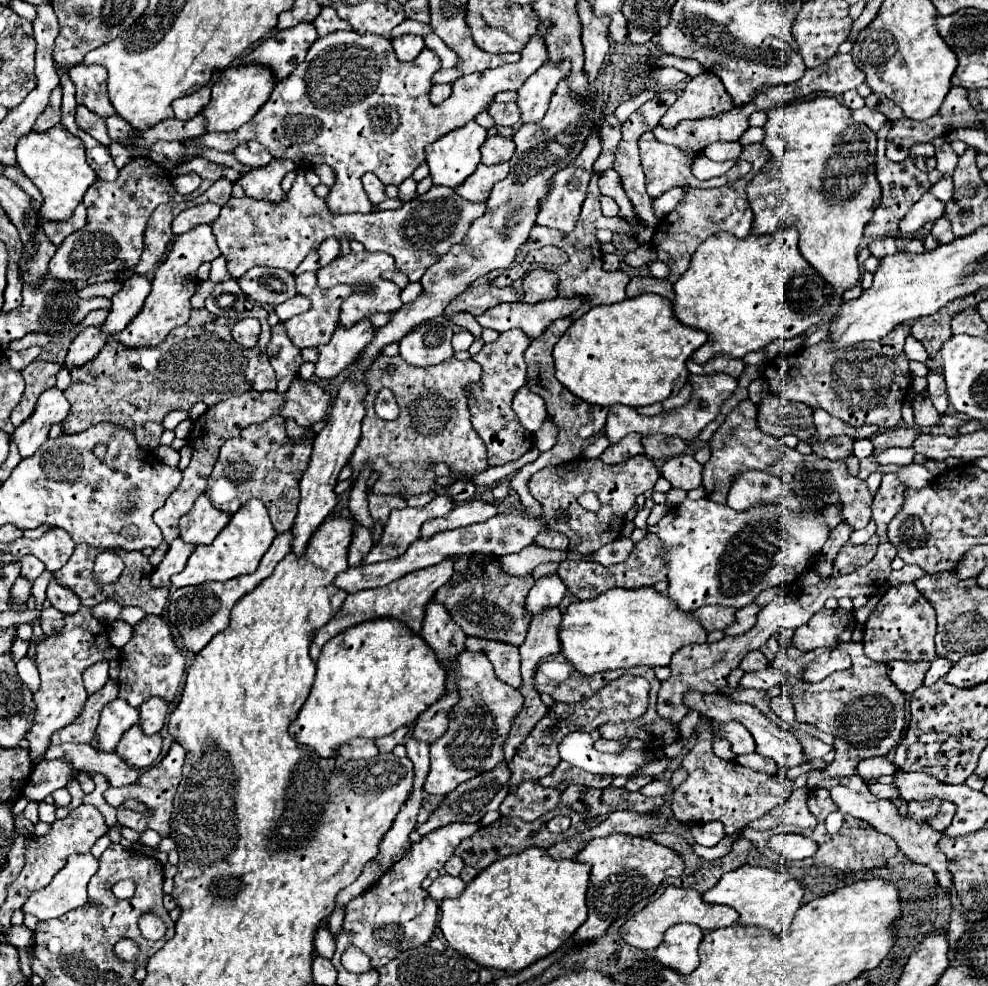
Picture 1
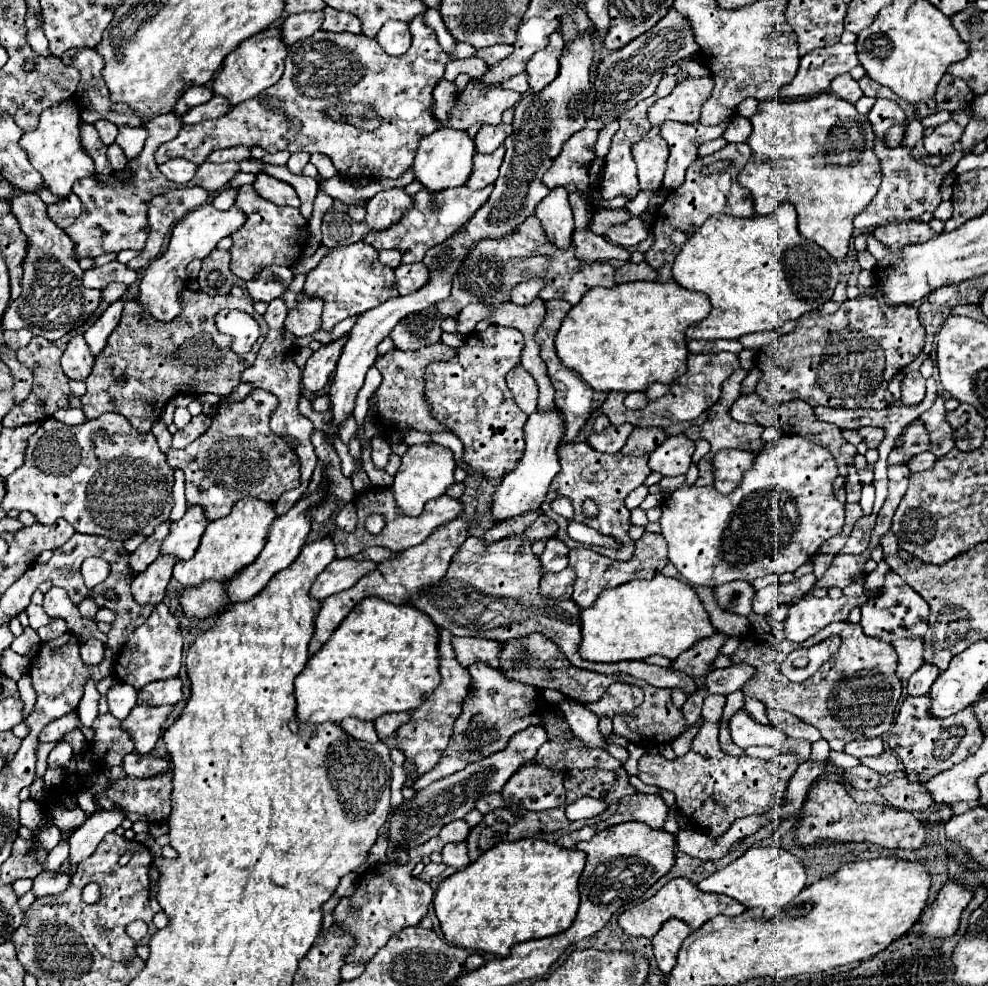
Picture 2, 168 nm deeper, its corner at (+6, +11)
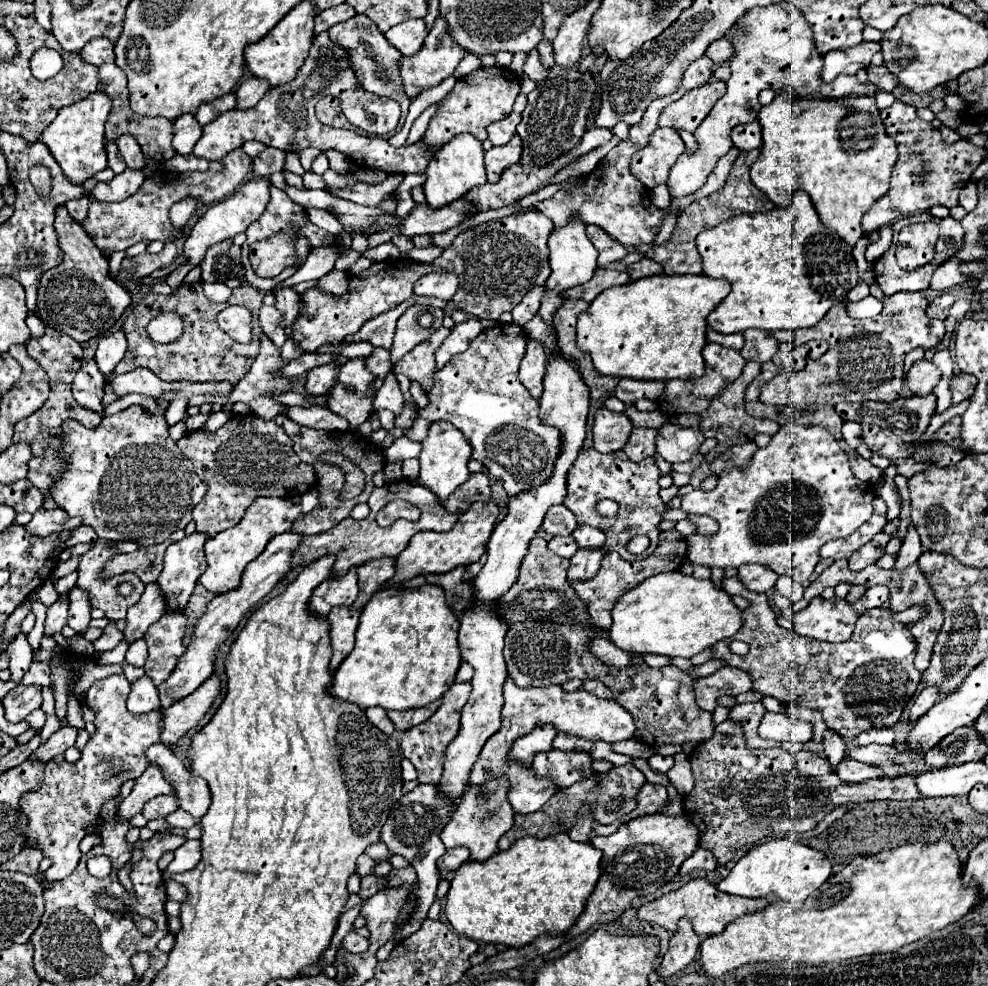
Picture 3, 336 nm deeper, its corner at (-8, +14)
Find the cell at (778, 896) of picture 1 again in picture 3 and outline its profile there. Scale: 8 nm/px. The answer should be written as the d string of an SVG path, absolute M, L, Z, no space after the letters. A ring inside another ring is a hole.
M784 837L784 839L774 839L750 849L732 867L728 877L718 883L718 889L730 895L744 895L744 897L766 897L774 893L789 907L798 910L804 905L808 895L812 895L830 877L830 871L832 871L832 865L826 859L826 855L790 837Z

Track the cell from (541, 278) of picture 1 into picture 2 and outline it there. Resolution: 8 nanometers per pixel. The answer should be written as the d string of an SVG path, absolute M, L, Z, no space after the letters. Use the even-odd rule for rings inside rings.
M532 278L528 282L522 282L522 284L518 284L512 290L512 298L510 300L514 304L518 304L518 306L526 306L526 304L530 304L538 296L538 292L542 290L542 286L544 286L542 278Z

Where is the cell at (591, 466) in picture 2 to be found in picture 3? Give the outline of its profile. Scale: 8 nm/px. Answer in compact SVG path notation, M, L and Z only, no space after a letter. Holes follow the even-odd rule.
M594 447L590 449L580 449L578 459L574 461L572 469L568 471L568 495L564 499L564 505L576 515L578 525L590 525L596 527L600 531L604 531L606 535L606 543L604 543L604 551L616 551L620 553L620 557L624 561L640 561L652 555L652 551L658 545L658 523L662 521L660 515L662 511L668 509L666 503L662 503L662 499L658 497L658 479L660 479L660 469L656 465L654 457L648 457L640 463L634 463L626 457L624 451L614 451L614 453L598 453ZM598 499L614 499L620 509L618 515L612 519L600 517L594 509ZM632 535L648 535L650 539L650 547L642 553L642 555L630 555L626 551L626 543L630 541Z

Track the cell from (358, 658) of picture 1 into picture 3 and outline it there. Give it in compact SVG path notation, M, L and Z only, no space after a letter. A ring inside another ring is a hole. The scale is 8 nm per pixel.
M424 585L418 589L396 587L396 589L382 589L374 593L362 611L356 629L356 645L352 653L334 671L328 693L334 699L358 705L360 709L378 705L386 711L416 709L440 699L446 693L446 689L450 689L450 685L454 683L456 671L462 663L458 637L456 637L458 627L460 621L452 617L452 611L444 601L444 591L436 589L436 585Z

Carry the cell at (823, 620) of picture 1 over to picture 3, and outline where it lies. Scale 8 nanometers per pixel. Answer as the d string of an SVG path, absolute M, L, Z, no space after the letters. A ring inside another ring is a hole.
M878 585L878 587L870 587L866 591L864 597L860 597L858 601L854 603L848 603L846 599L840 599L840 597L834 597L834 599L822 599L822 597L816 597L808 603L808 607L804 607L802 611L798 611L794 615L794 631L798 635L804 635L804 637L810 637L810 639L818 639L818 641L848 641L848 637L852 635L854 631L854 623L856 623L856 617L860 613L864 613L864 609L872 609L872 607L882 607L882 603L888 599L888 589L884 585Z

